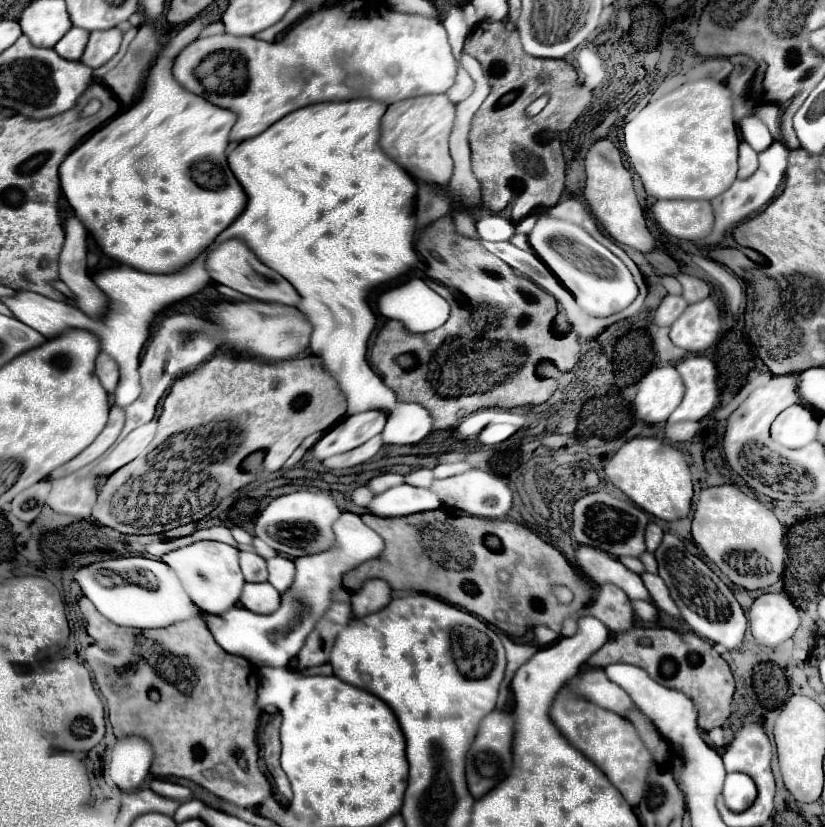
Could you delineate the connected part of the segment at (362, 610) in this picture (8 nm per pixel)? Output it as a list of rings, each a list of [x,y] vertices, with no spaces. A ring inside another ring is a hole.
[[[372,579],[362,585],[360,591],[352,593],[352,613],[356,619],[380,611],[390,603],[390,587],[386,581]]]

